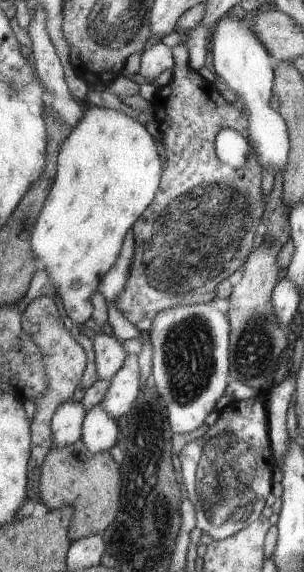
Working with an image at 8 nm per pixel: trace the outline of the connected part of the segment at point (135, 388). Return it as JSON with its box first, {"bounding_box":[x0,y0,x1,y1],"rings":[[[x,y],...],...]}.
{"bounding_box":[100,354,140,420],"rings":[[[126,354],[120,369],[111,377],[100,404],[115,420],[131,411],[130,405],[140,393],[140,371],[136,354]]]}

